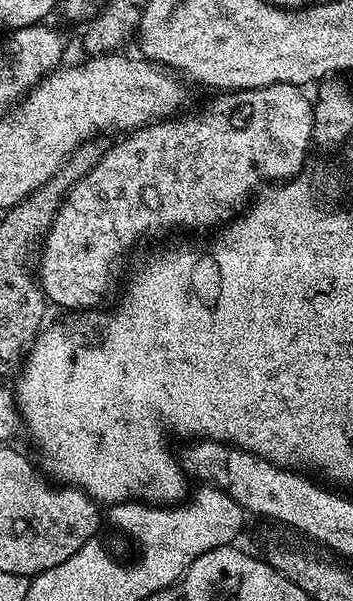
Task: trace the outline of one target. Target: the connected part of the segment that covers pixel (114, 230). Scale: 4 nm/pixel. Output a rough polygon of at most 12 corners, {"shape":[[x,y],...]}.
{"shape":[[294,84],[129,132],[42,241],[49,305],[96,310],[143,236],[219,229],[303,173]]}

